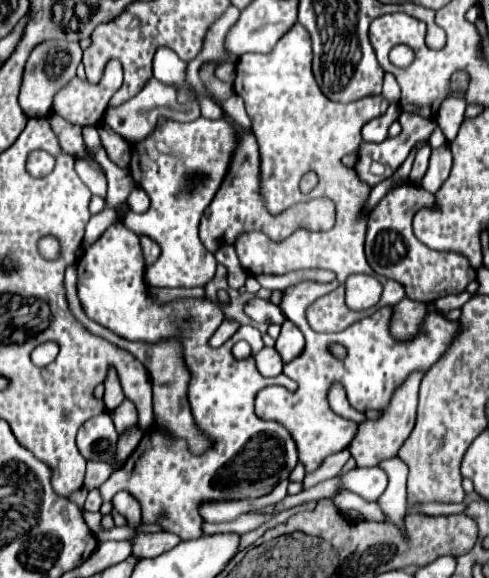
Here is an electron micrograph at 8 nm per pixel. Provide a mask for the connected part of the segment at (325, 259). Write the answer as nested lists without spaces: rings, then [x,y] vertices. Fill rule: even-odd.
[[[296,23],[280,41],[278,45],[262,55],[262,53],[244,53],[240,57],[240,79],[236,77],[234,81],[234,91],[244,99],[248,117],[252,121],[252,131],[256,135],[258,147],[260,147],[260,165],[262,165],[262,177],[260,177],[260,189],[262,189],[262,201],[266,205],[266,209],[270,211],[270,215],[278,215],[298,203],[306,203],[318,197],[328,197],[336,203],[336,225],[330,231],[310,231],[306,227],[296,229],[288,239],[284,241],[272,241],[266,233],[262,231],[248,231],[242,233],[234,247],[238,253],[238,259],[242,263],[242,267],[254,275],[260,273],[288,273],[294,269],[308,269],[308,267],[320,267],[320,269],[330,269],[336,273],[336,279],[340,283],[340,287],[336,291],[330,293],[330,301],[322,301],[318,305],[312,305],[308,309],[308,323],[314,325],[316,331],[342,331],[348,325],[352,325],[356,319],[362,317],[362,311],[352,311],[346,307],[344,303],[344,283],[348,279],[348,275],[352,273],[364,273],[364,275],[372,275],[376,277],[376,273],[370,269],[366,255],[364,255],[364,237],[366,237],[366,225],[368,225],[368,211],[366,203],[370,197],[372,187],[366,185],[364,181],[358,181],[358,173],[354,173],[354,167],[346,167],[342,163],[342,157],[348,153],[356,153],[358,145],[362,143],[362,127],[384,115],[388,109],[388,101],[382,95],[372,95],[348,105],[338,105],[334,101],[330,101],[328,97],[322,97],[322,91],[318,89],[314,75],[312,75],[312,46],[311,38],[306,29]],[[306,171],[316,171],[318,173],[318,185],[310,191],[310,193],[302,193],[300,191],[300,179]]]

